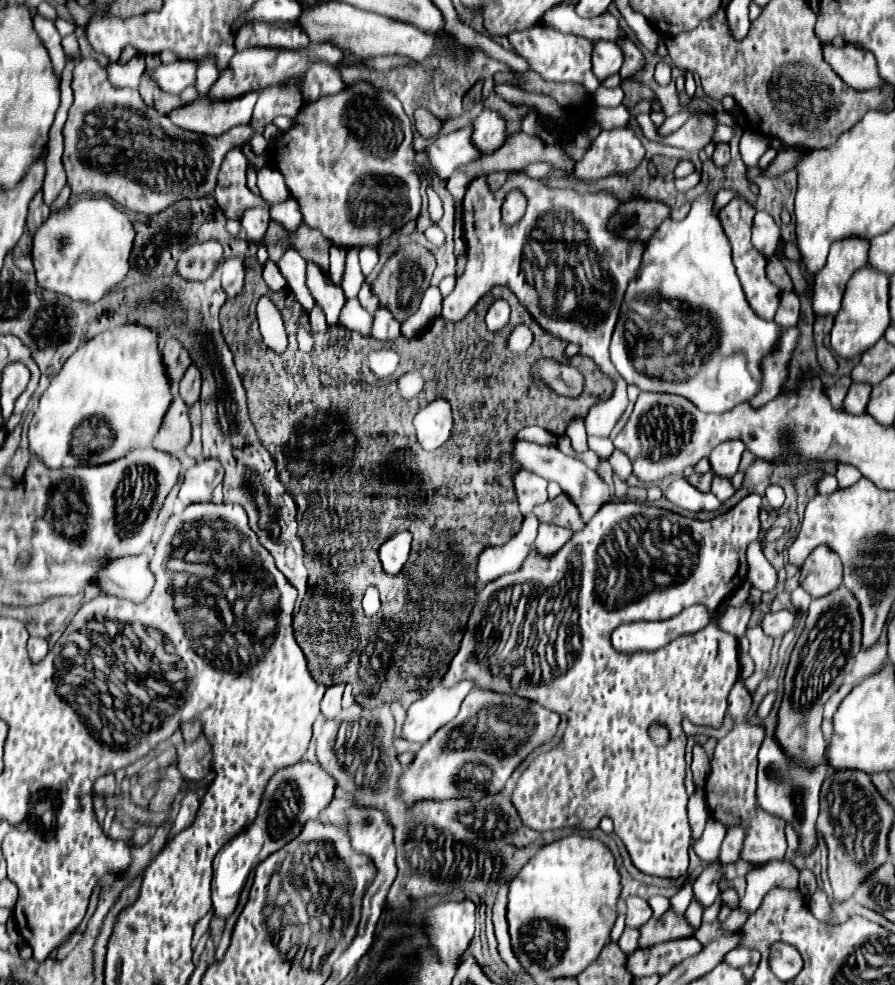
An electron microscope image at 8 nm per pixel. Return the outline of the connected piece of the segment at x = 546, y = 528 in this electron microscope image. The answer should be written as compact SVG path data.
M540 525L534 545L538 555L552 557L570 541L570 537L572 537L570 529L556 529L556 525Z

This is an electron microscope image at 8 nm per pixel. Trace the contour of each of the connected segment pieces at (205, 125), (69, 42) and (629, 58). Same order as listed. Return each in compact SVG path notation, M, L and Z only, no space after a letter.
M248 93L248 97L242 97L240 101L218 101L216 105L212 105L208 97L198 97L194 103L174 109L170 121L176 127L202 137L220 137L228 129L250 121L256 97L258 95Z
M72 33L72 35L66 35L66 37L62 39L62 47L64 47L64 51L66 51L66 55L68 55L68 57L72 57L72 59L80 61L78 39L76 39L76 35L74 35L74 33Z
M624 37L624 41L620 41L620 47L624 49L624 65L622 65L622 69L620 69L620 75L626 79L626 77L630 77L630 75L634 75L634 73L638 73L640 69L644 69L644 55L642 55L642 51L628 39L628 37Z

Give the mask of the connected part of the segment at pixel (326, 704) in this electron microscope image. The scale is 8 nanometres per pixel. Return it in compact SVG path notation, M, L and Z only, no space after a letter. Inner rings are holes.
M332 685L326 689L324 693L324 701L322 701L322 713L332 719L338 715L340 711L340 697L342 697L342 689L338 685ZM332 689L338 689L338 691L332 691Z

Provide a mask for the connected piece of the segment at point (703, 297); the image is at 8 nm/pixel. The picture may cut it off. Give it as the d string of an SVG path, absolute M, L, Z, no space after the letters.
M712 193L698 195L692 201L692 209L686 219L666 219L648 239L638 275L634 281L630 281L626 299L650 299L652 293L658 293L658 297L664 293L664 297L680 297L680 301L708 305L708 309L720 317L720 349L716 349L716 357L710 357L708 365L704 365L704 369L700 369L698 377L692 377L692 381L684 381L684 385L664 385L664 381L644 377L644 373L636 373L636 369L632 369L632 361L628 361L628 349L624 345L624 325L616 323L610 343L610 359L626 383L636 385L640 391L682 395L706 413L724 413L738 403L750 401L760 387L760 361L764 355L768 355L768 349L776 347L782 329L774 321L756 317L744 299L732 263L732 249L720 225L718 211L714 209Z

